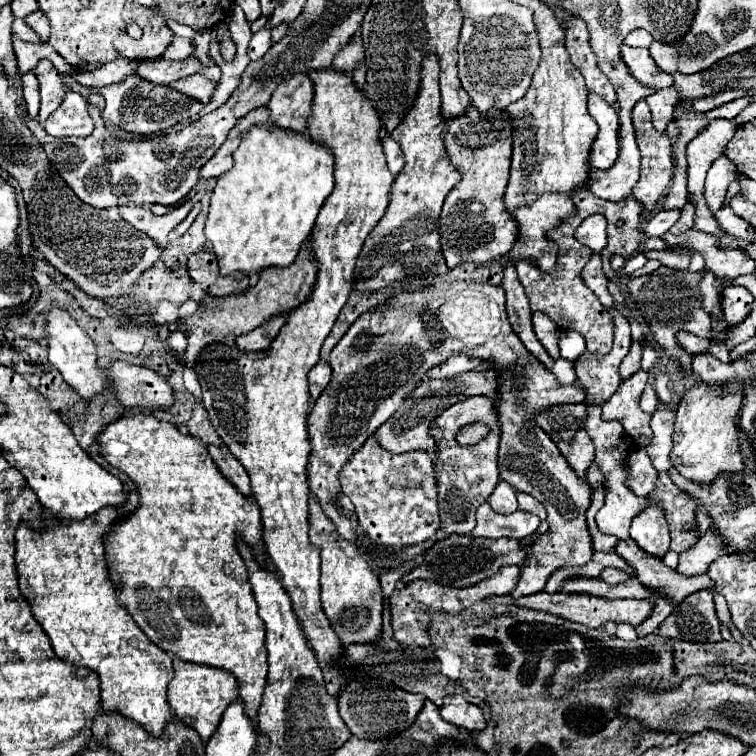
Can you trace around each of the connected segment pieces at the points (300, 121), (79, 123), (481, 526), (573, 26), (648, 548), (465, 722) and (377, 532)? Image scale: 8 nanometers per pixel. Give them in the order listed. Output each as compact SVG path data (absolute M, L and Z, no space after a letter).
M294 74L290 80L280 82L278 88L274 90L274 96L268 102L270 116L276 124L284 128L304 132L312 98L314 98L312 80L306 74Z
M68 92L62 106L50 114L44 124L46 132L56 138L64 136L90 136L94 122L88 114L88 102L78 92Z
M488 504L480 506L476 512L476 528L472 530L472 536L482 538L516 538L522 540L538 530L540 518L516 510L514 514L496 514Z
M570 16L564 22L564 42L566 42L566 50L570 54L572 64L584 76L588 90L600 94L602 98L606 98L606 102L610 102L614 106L616 104L616 92L614 92L612 84L608 82L608 78L598 68L596 54L590 48L588 28L586 28L586 22L582 18Z
M648 506L632 520L630 538L652 558L664 558L670 544L666 518L658 506Z
M448 694L444 698L444 704L440 708L440 716L446 722L450 722L458 728L470 730L470 732L480 732L486 728L482 708L466 702L464 696L460 696L460 694Z
M374 436L352 456L352 460L340 472L342 492L354 504L360 526L366 530L372 542L380 542L382 546L406 546L420 544L436 534L440 528L438 516L438 486L432 470L432 456L428 452L408 452L408 454L390 454L376 446Z

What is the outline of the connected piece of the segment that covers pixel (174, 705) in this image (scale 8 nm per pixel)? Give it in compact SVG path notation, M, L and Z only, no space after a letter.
M174 658L174 680L168 686L168 704L174 714L190 728L194 728L202 742L208 742L210 736L216 732L216 726L222 720L224 710L238 700L238 682L234 674L224 672L220 668L202 666L202 664L188 664L180 658Z

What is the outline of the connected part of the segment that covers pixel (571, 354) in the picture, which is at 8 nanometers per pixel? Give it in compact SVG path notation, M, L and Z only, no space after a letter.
M564 330L560 334L560 356L574 360L584 354L584 338L574 330Z

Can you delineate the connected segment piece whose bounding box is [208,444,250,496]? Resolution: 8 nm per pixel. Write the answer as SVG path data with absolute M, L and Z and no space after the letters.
M210 444L208 446L210 456L214 458L214 462L218 464L218 468L222 470L222 474L246 496L250 496L250 480L248 480L248 472L244 470L244 466L230 454L228 448L218 446L218 444Z

